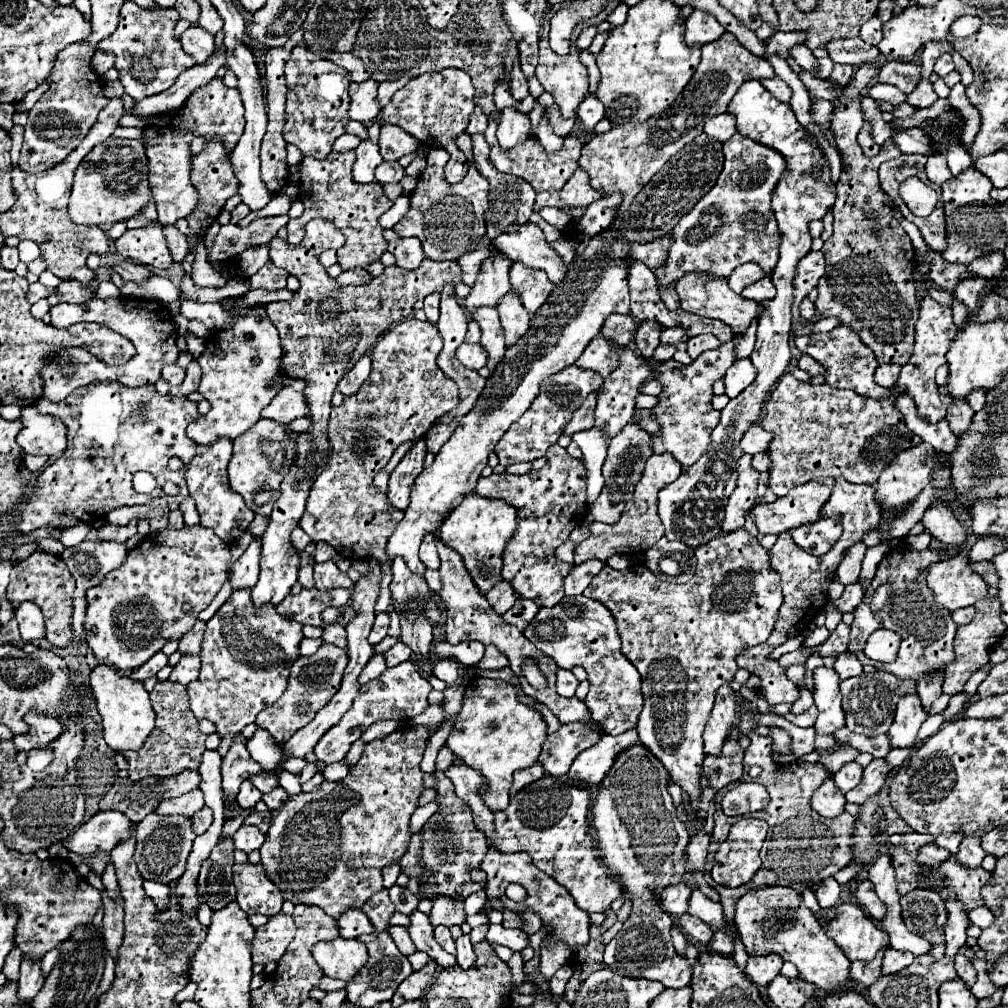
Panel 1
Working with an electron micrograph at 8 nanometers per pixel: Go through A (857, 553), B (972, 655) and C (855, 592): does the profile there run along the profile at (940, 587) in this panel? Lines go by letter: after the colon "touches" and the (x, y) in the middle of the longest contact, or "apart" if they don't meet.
A: apart
B: touches (984, 582)
C: apart

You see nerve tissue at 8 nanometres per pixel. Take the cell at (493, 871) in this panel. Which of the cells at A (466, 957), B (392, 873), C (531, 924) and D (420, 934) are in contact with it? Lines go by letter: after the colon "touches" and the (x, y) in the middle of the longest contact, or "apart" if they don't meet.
A: apart
B: apart
C: touches (534, 912)
D: apart

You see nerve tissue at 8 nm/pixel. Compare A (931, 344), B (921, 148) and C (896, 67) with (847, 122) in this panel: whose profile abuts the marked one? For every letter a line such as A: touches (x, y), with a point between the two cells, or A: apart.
A: touches (914, 335)
B: touches (896, 145)
C: touches (878, 71)

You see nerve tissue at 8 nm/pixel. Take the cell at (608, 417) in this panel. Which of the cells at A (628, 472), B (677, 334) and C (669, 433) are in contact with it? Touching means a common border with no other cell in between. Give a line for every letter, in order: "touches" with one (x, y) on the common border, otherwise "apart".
A: touches (622, 429)
B: apart
C: touches (644, 358)

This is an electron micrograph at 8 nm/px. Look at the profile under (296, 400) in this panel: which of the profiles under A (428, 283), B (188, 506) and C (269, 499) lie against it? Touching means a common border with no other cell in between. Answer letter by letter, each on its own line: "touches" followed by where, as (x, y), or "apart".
A: touches (302, 392)
B: apart
C: touches (274, 420)

